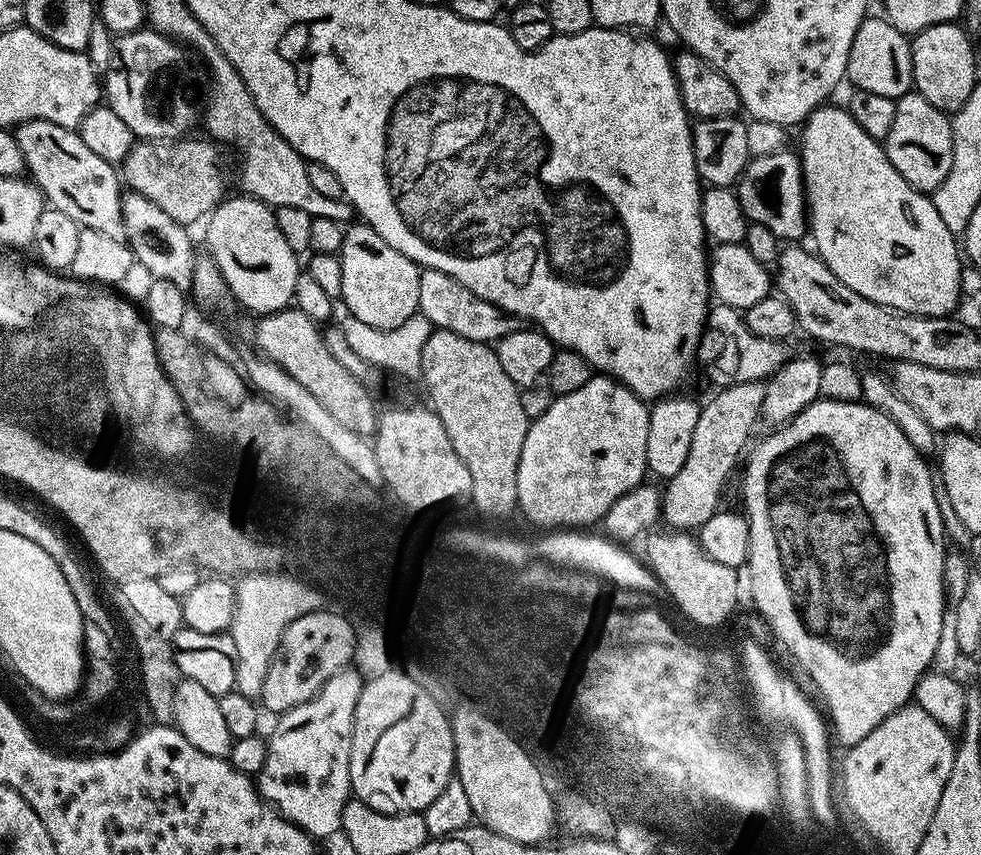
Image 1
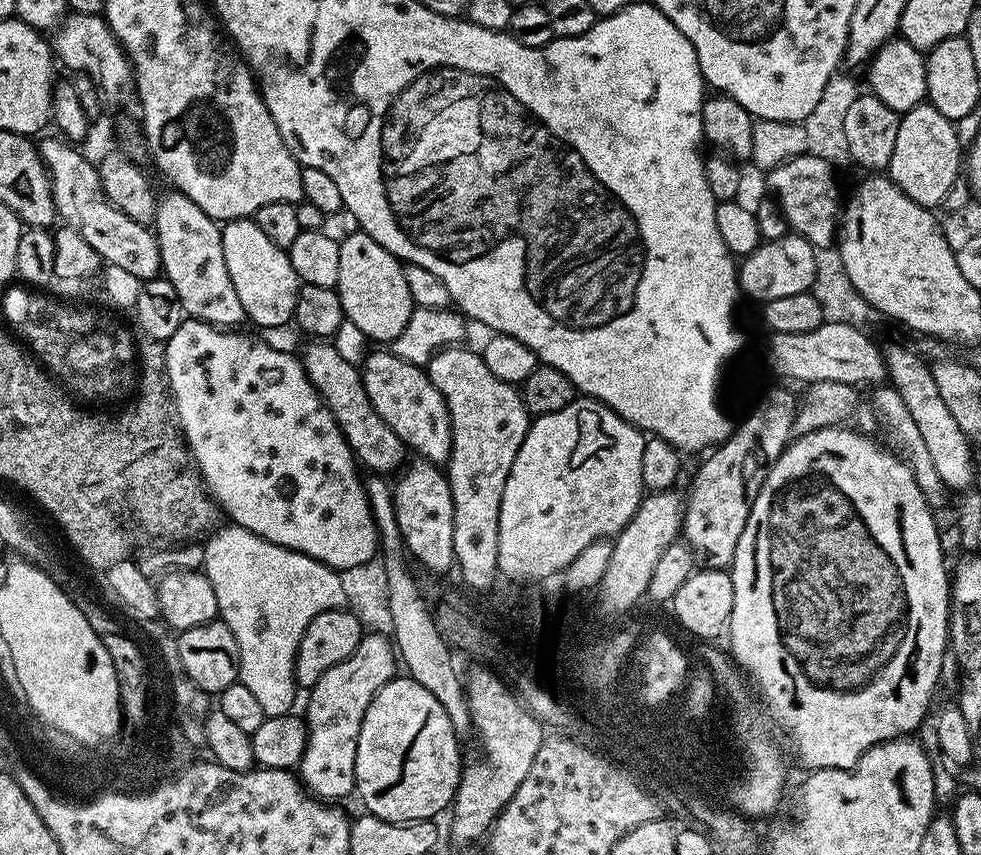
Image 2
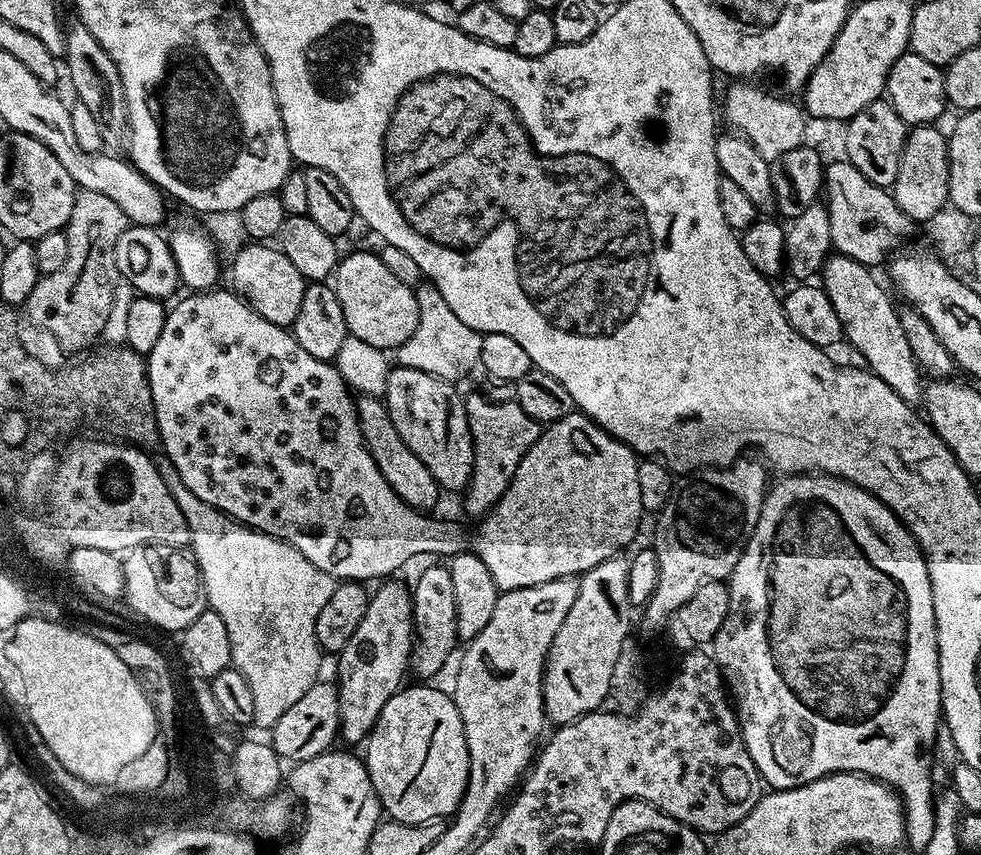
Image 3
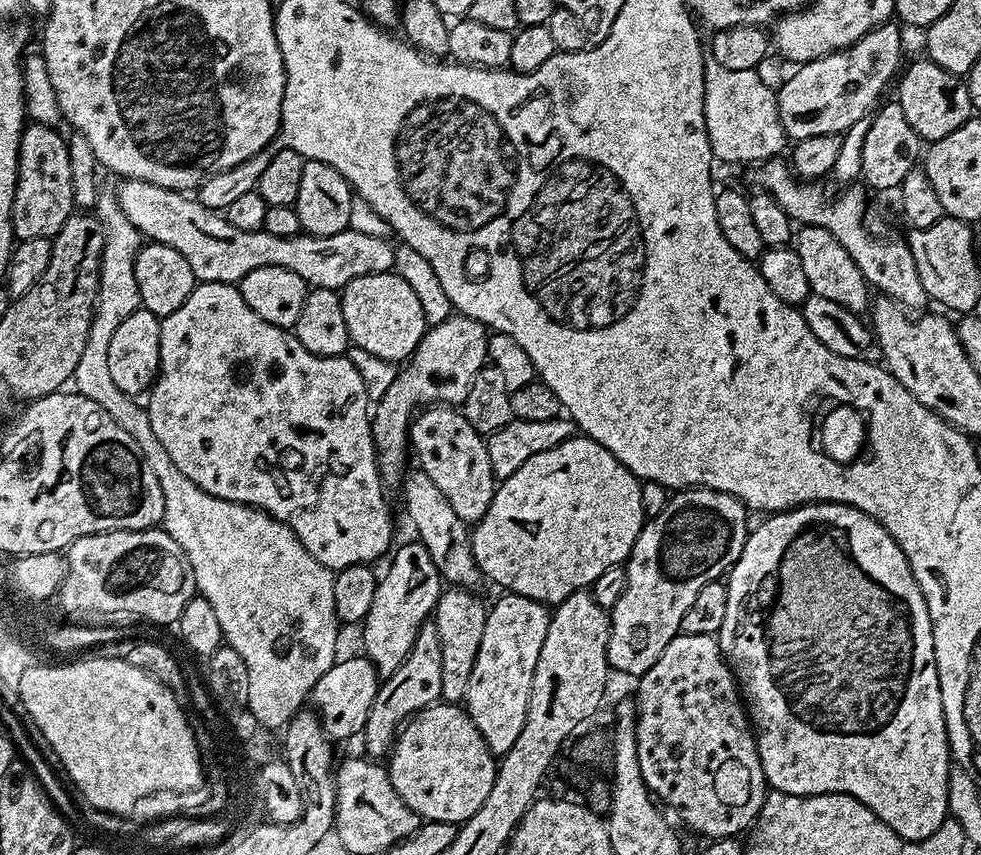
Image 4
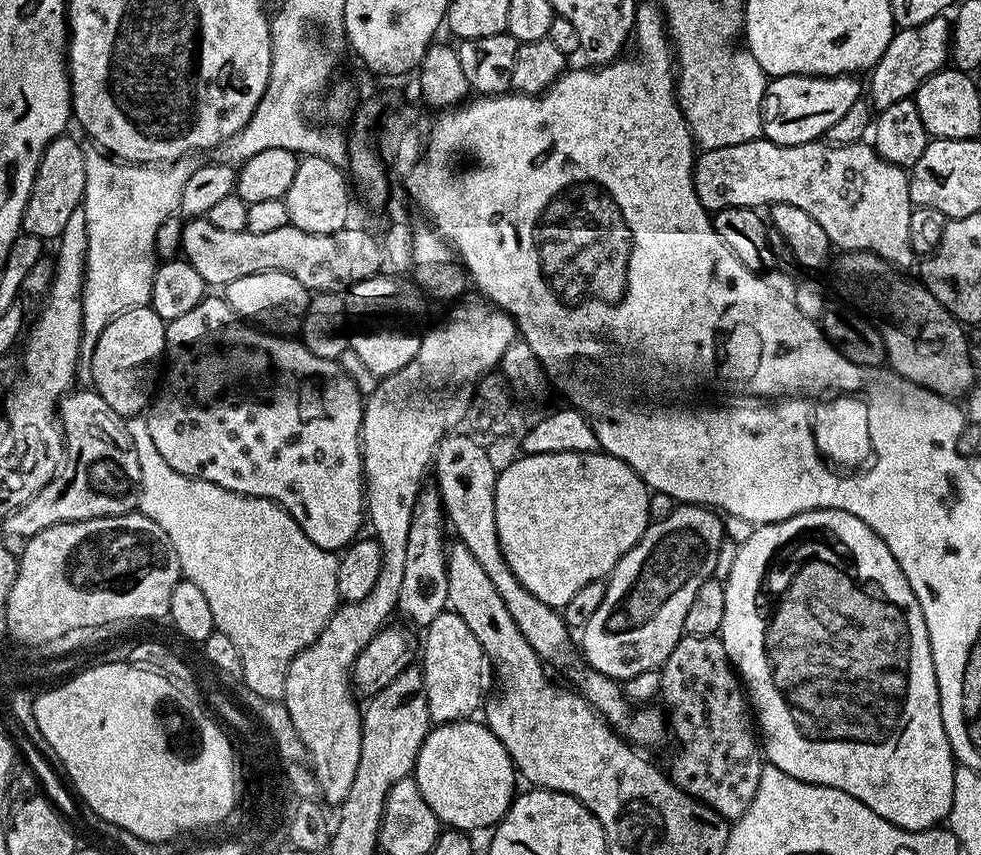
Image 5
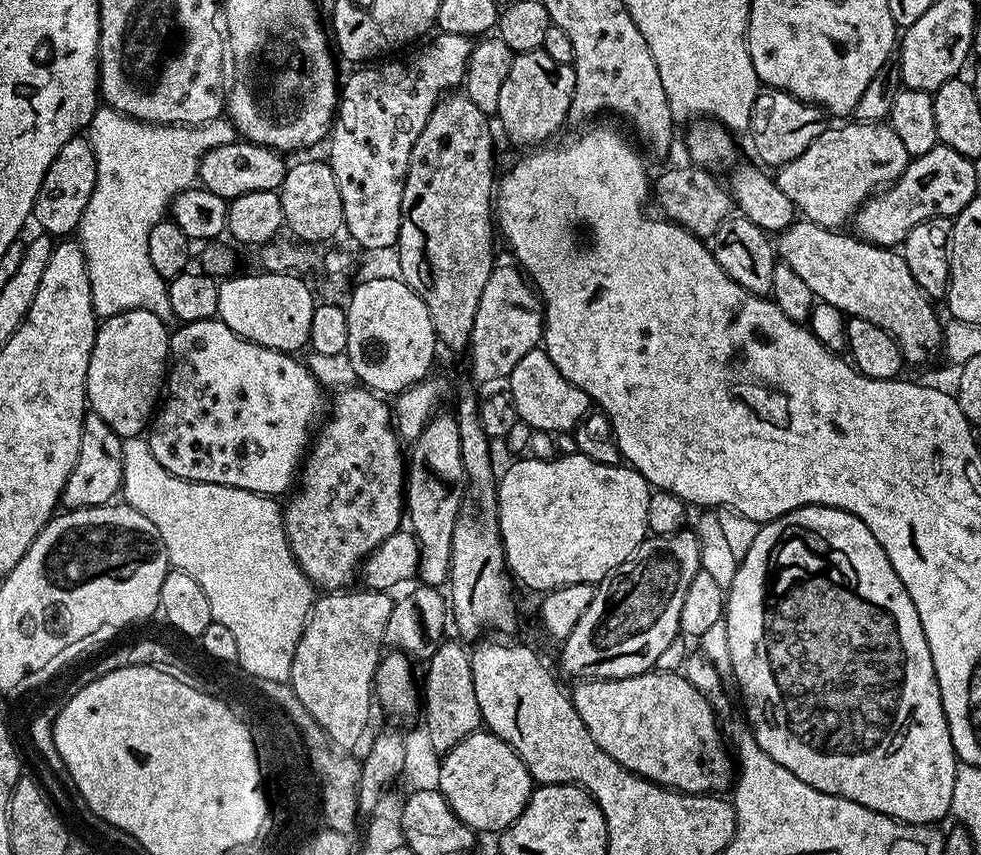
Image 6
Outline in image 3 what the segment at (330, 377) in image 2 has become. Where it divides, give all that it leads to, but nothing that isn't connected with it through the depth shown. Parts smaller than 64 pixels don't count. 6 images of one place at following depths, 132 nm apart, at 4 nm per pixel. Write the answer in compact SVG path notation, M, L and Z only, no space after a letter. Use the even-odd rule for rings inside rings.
M357 395L355 402L356 417L358 426L362 430L364 445L366 450L370 450L370 458L374 458L374 466L378 466L382 478L386 478L386 482L390 482L394 494L398 494L398 498L402 498L402 502L406 502L417 510L432 510L428 508L434 507L439 502L440 495L442 495L441 486L430 474L430 470L423 465L421 458L410 450L403 442L401 435L395 430L383 399L378 396Z

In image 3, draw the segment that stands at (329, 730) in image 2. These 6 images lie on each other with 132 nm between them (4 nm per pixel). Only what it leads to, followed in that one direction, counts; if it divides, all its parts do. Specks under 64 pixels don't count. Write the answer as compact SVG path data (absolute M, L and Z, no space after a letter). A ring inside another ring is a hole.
M392 582L381 583L377 587L381 588L369 595L366 618L358 622L358 630L350 634L350 642L346 642L337 659L340 660L336 664L335 677L340 690L339 739L348 744L359 745L367 741L378 714L382 714L382 706L386 706L392 695L400 691L405 683L404 675L407 677L410 672L412 593L407 583L388 583Z

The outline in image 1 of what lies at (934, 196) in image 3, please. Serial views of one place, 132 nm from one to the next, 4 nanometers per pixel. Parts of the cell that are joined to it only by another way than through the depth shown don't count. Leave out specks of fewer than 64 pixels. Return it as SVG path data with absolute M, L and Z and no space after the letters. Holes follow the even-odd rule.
M910 91L896 101L894 122L890 126L890 134L882 143L886 158L890 158L890 166L894 166L894 170L898 170L898 174L902 174L902 178L906 178L906 182L910 182L910 186L919 192L931 194L938 186L942 186L942 182L946 182L946 174L950 174L950 162L954 162L952 122L942 110L930 106L930 102L926 102L919 92Z

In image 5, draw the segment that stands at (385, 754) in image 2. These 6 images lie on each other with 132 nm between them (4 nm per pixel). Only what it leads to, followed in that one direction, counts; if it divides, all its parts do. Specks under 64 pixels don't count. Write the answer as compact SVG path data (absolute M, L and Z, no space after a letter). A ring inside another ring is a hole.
M475 719L453 724L437 724L418 750L414 779L426 806L434 810L441 825L448 828L473 830L500 823L517 795L518 773L495 734Z

